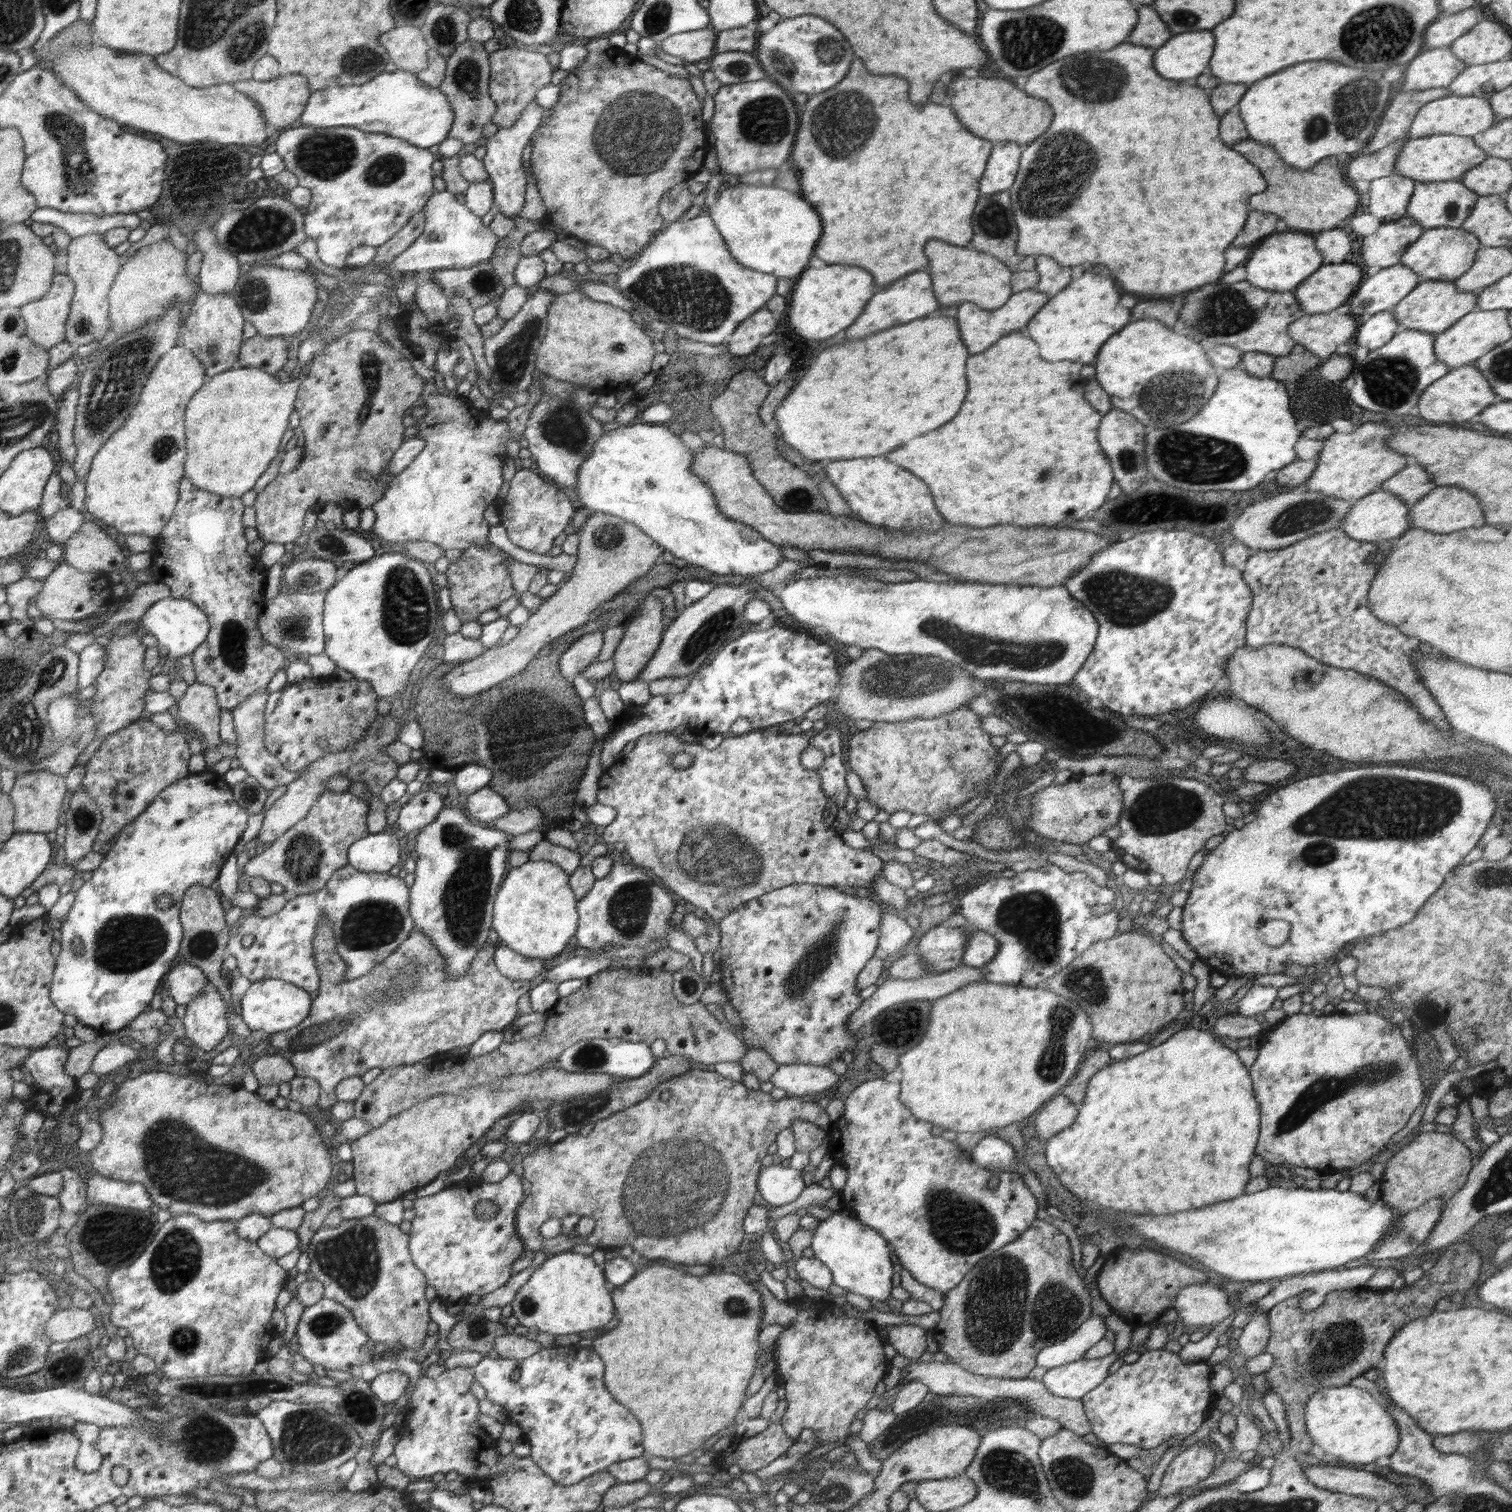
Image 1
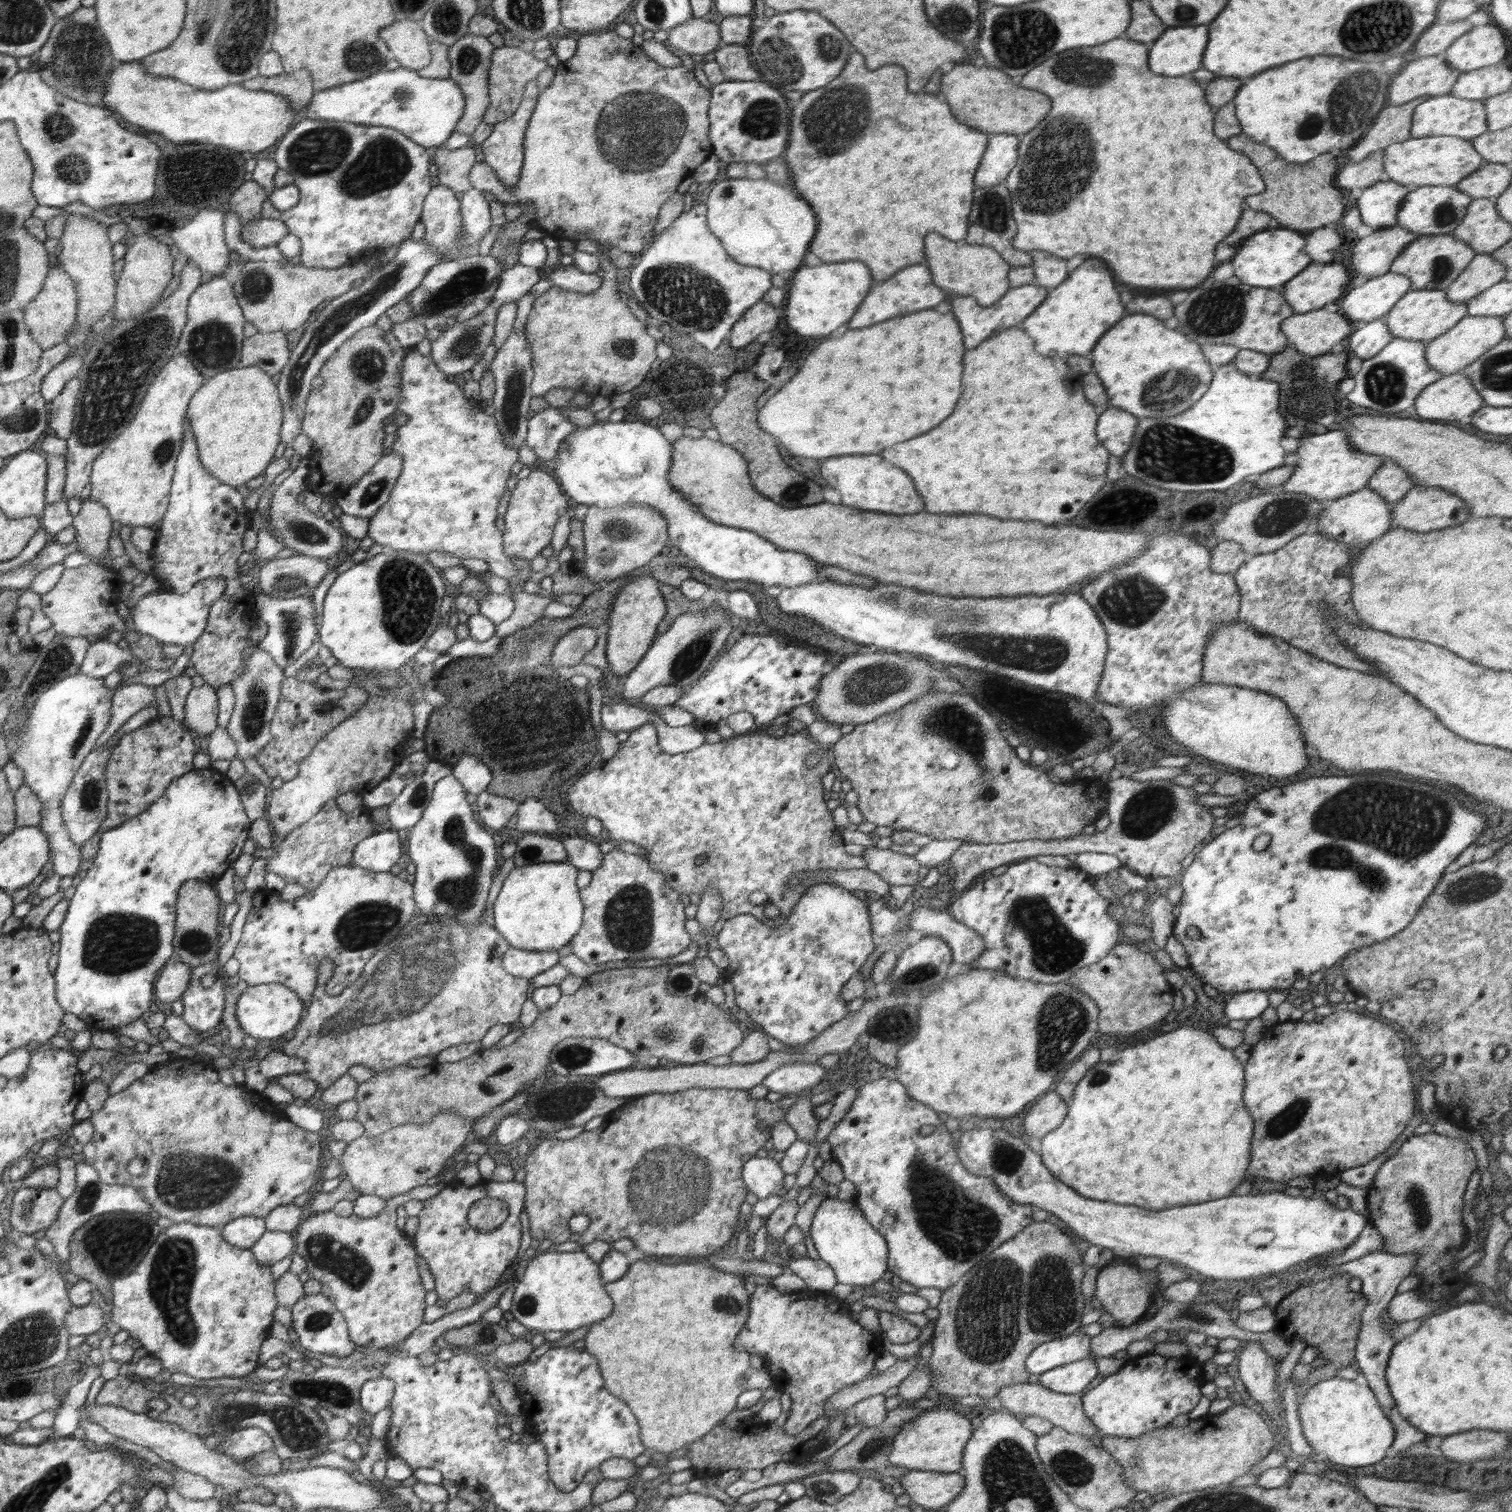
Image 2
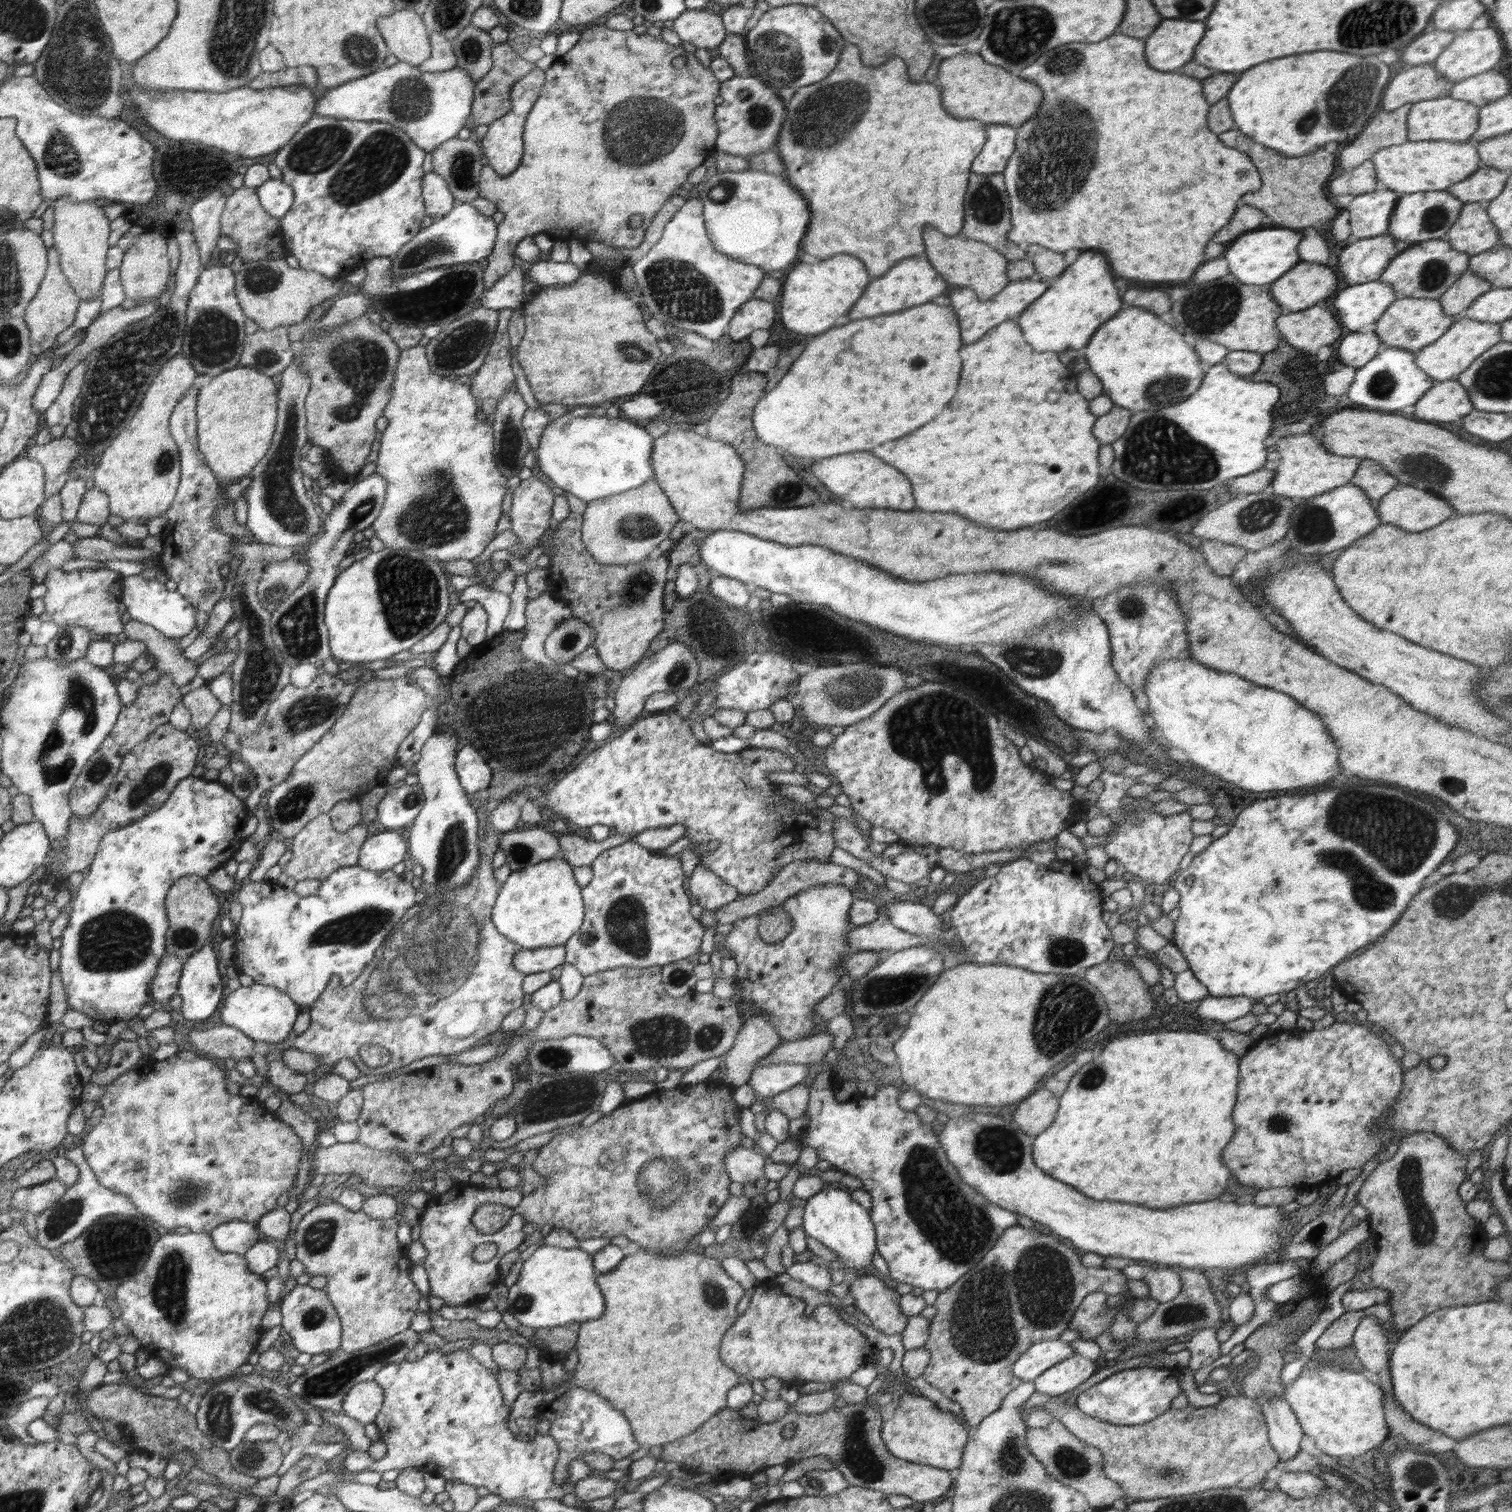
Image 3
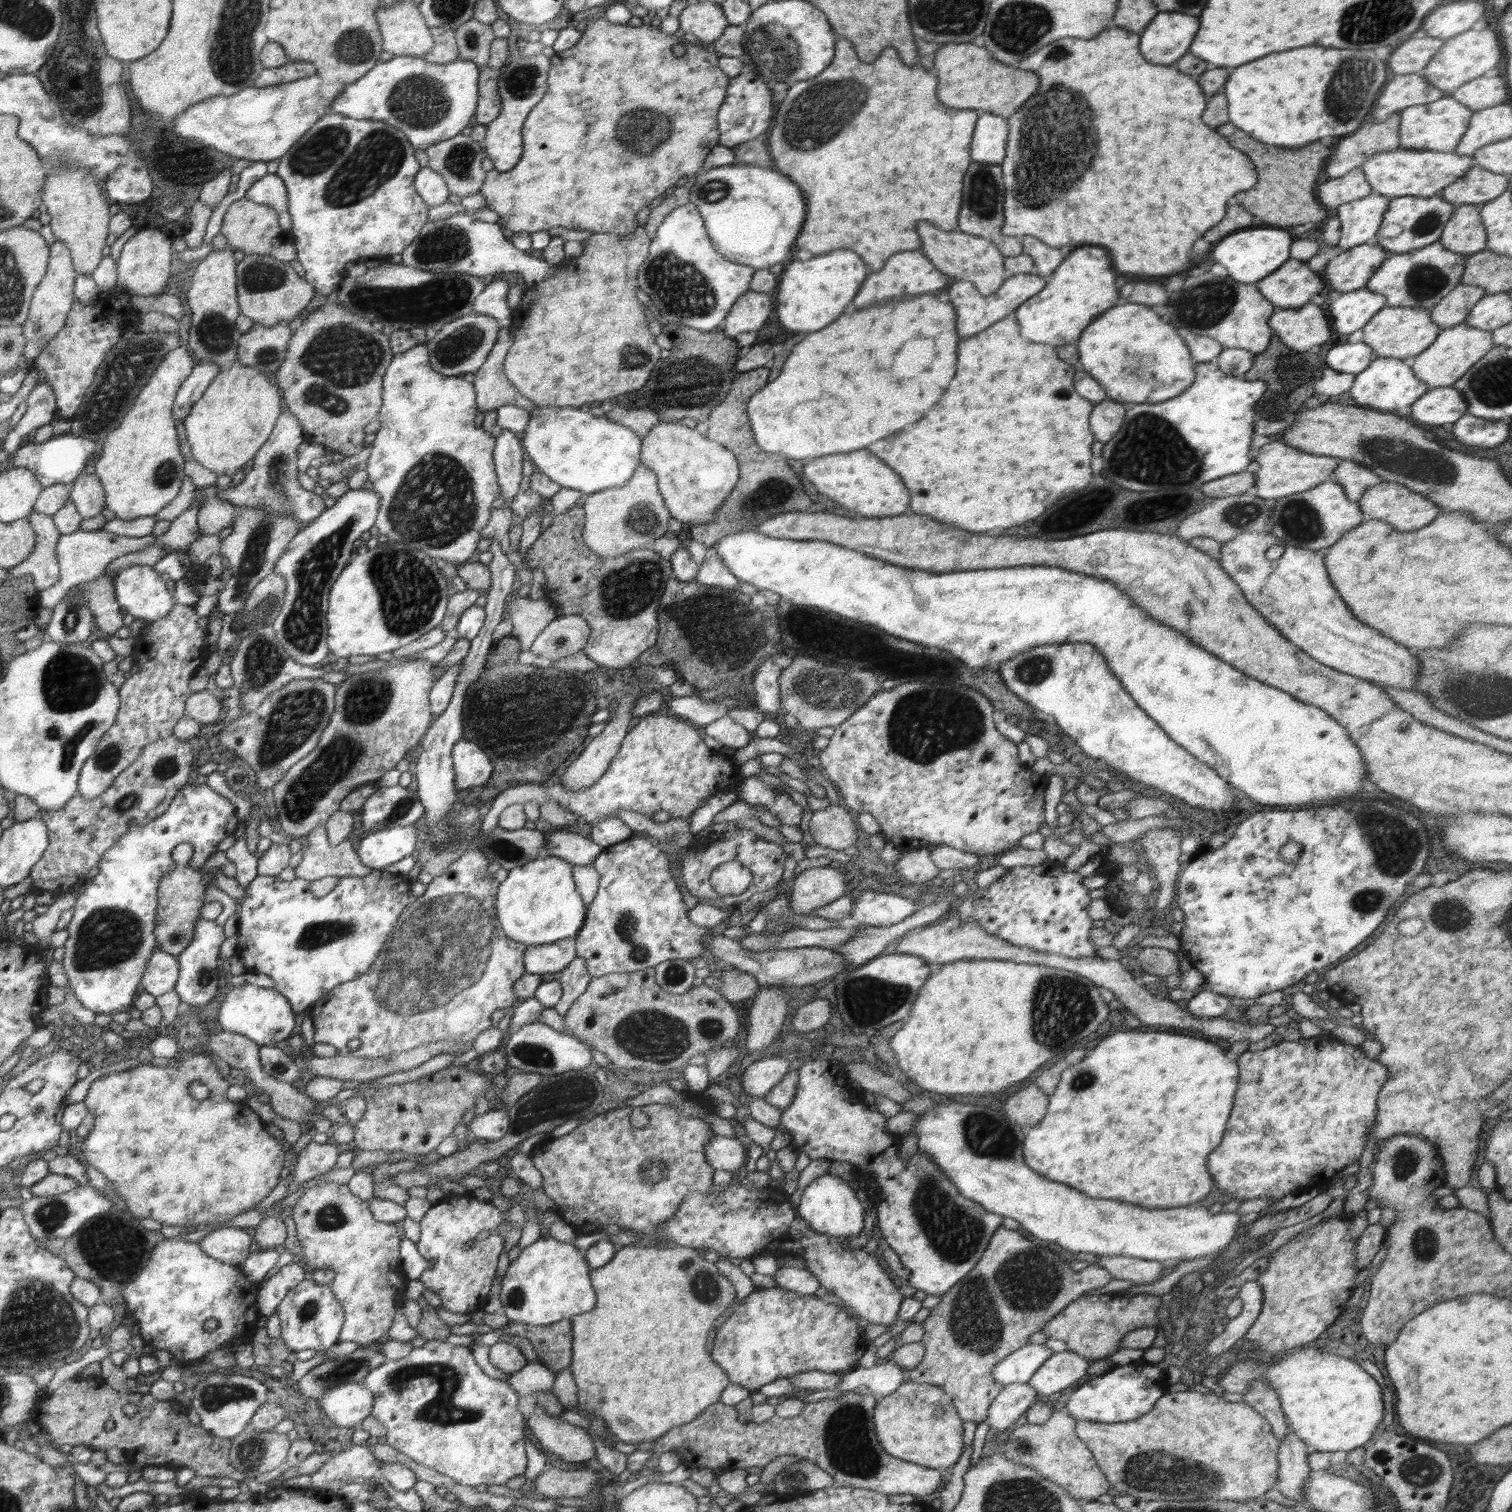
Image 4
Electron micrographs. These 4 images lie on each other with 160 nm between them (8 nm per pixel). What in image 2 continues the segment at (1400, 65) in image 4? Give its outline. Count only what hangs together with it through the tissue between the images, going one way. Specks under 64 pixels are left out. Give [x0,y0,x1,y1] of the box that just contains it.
[1408,19,1472,59]

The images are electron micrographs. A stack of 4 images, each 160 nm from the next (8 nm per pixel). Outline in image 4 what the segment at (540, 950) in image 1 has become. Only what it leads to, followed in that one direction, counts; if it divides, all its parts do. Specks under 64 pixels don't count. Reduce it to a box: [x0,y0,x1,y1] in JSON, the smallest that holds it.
[496,857,587,945]

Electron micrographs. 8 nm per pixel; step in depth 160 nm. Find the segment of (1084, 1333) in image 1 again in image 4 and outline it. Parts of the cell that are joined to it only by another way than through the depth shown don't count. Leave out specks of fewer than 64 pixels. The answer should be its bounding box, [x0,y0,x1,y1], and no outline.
[992,1343,1054,1386]

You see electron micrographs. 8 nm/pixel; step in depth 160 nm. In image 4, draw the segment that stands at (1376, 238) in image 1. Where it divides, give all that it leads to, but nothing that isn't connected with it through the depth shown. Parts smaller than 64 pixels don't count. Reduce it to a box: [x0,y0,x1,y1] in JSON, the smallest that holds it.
[1323,241,1390,292]

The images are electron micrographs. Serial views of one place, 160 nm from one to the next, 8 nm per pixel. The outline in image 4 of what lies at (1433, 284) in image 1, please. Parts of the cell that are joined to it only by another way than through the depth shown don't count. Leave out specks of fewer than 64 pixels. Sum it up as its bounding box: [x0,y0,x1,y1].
[1364,306,1441,360]

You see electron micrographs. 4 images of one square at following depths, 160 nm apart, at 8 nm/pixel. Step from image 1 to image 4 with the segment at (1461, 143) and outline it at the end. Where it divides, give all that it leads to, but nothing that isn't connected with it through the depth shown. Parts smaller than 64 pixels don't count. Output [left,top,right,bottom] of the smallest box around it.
[1361,149,1476,199]

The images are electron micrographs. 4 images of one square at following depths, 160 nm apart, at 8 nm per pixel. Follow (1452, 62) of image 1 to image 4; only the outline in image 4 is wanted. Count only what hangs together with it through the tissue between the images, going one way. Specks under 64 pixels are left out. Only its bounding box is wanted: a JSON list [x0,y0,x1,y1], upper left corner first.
[1369,73,1448,122]

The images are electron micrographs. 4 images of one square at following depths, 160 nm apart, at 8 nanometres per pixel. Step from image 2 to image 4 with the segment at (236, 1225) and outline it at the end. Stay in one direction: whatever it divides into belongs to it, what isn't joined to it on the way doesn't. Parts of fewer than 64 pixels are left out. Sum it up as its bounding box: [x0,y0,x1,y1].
[197,1226,253,1266]

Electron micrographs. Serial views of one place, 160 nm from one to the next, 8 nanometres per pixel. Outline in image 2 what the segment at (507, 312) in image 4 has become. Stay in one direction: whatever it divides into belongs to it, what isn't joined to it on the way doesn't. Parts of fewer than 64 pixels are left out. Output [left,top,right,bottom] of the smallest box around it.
[492,262,540,309]

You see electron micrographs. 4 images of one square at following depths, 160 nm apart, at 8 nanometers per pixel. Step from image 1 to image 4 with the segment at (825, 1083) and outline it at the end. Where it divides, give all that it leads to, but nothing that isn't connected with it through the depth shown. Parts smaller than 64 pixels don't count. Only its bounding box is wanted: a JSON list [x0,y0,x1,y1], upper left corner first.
[742,1051,790,1098]

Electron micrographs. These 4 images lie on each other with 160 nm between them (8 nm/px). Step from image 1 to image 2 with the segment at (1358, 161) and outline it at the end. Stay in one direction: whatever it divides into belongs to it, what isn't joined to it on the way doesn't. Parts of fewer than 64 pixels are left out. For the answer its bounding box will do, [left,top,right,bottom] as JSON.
[1335,150,1384,191]

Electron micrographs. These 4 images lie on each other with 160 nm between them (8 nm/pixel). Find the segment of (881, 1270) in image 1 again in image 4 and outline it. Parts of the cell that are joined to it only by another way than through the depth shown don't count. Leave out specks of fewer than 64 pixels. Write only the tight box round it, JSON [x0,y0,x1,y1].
[798,1172,864,1240]

